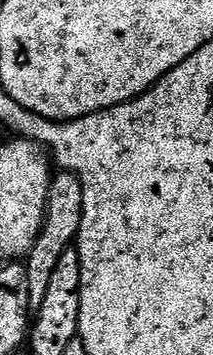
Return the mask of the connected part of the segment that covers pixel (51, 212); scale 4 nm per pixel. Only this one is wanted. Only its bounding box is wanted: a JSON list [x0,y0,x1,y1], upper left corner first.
[24,170,84,309]

